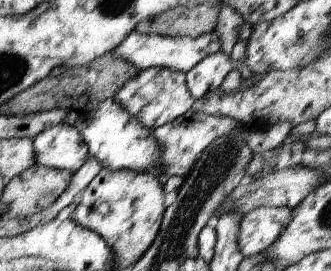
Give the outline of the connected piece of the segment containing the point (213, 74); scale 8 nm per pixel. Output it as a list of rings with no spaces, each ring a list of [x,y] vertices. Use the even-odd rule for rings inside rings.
[[[218,51],[201,60],[185,74],[187,87],[193,99],[198,100],[208,92],[218,89],[228,73],[240,68],[241,65],[242,63],[224,54],[223,51]]]

